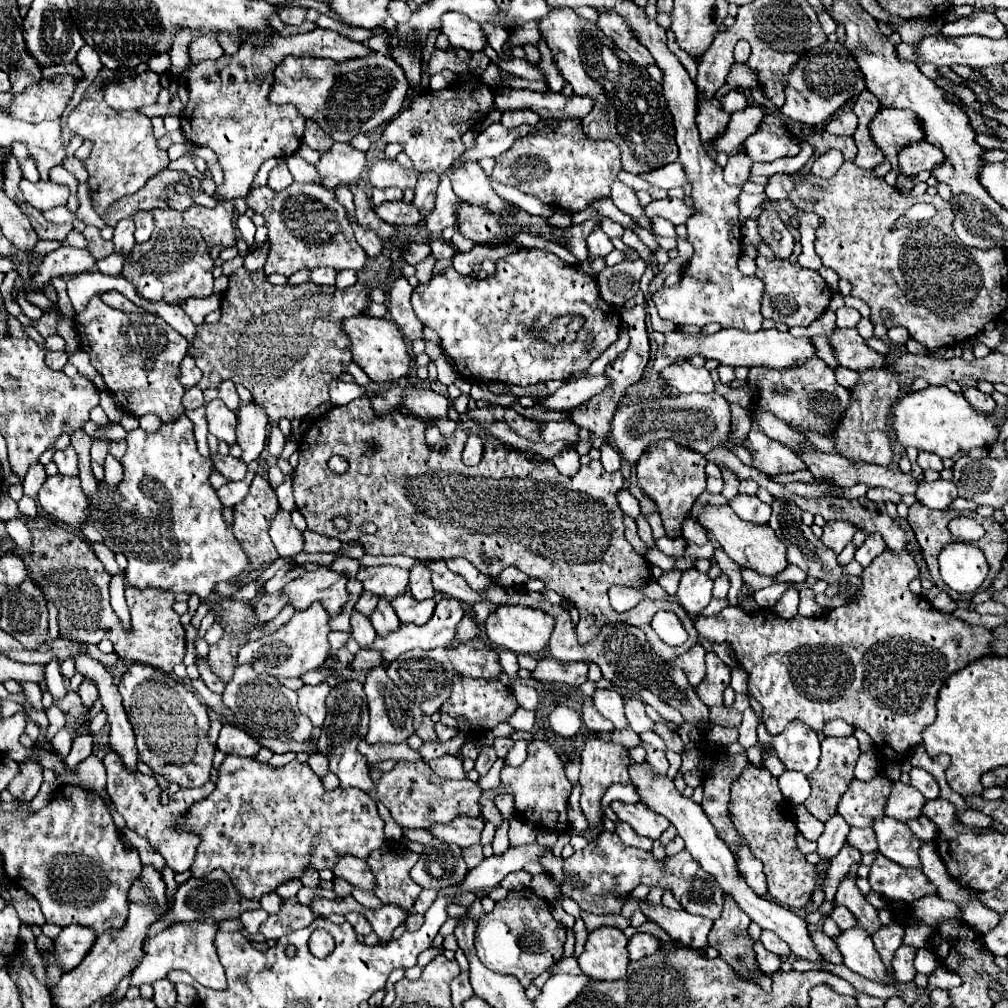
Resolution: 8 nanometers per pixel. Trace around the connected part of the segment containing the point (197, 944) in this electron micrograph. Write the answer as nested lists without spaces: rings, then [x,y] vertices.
[[[198,919],[190,923],[172,923],[158,935],[150,937],[144,943],[144,957],[138,963],[138,967],[132,971],[132,985],[140,987],[142,983],[154,983],[158,979],[164,979],[172,969],[182,969],[188,971],[198,983],[210,987],[210,989],[224,989],[226,987],[226,977],[224,977],[224,967],[218,961],[216,947],[214,947],[214,937],[218,933],[218,923],[216,919]]]

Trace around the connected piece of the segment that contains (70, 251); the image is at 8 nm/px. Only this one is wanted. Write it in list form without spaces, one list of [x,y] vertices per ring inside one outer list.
[[[60,247],[48,253],[38,265],[34,277],[30,279],[30,289],[42,289],[52,277],[68,277],[84,271],[92,271],[96,259],[88,253],[88,249],[76,247]]]

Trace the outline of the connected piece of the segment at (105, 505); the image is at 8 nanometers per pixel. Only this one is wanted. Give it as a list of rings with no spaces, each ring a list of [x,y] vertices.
[[[182,415],[174,423],[164,423],[156,433],[134,429],[128,433],[126,443],[128,449],[120,459],[124,467],[124,479],[118,483],[116,491],[110,491],[104,481],[98,483],[102,503],[96,505],[90,501],[90,515],[80,525],[80,535],[88,543],[104,543],[110,551],[122,553],[128,559],[126,581],[132,587],[160,587],[172,593],[196,593],[200,599],[206,599],[214,583],[234,579],[240,571],[244,571],[248,557],[244,555],[230,527],[224,523],[224,505],[208,481],[212,463],[208,463],[208,459],[202,457],[196,449],[190,419]]]

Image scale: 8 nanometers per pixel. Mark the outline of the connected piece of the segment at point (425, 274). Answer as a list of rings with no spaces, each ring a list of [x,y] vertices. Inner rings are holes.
[[[428,255],[424,261],[420,261],[420,265],[416,265],[416,279],[420,281],[420,283],[428,283],[430,281],[430,277],[432,277],[432,271],[434,271],[434,263],[436,263],[436,259],[432,257],[432,255]]]

